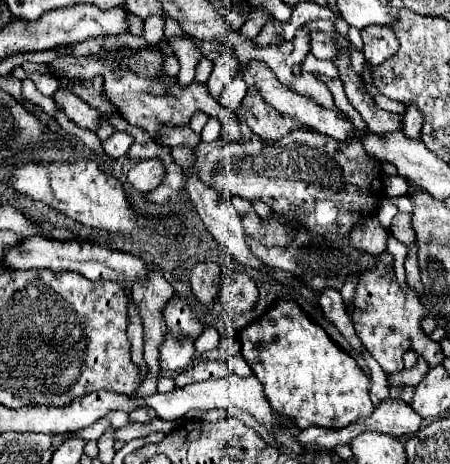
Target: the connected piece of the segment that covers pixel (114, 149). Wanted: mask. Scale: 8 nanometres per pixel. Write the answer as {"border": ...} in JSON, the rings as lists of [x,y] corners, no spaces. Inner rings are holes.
{"border":[[[116,132],[112,138],[108,138],[106,142],[102,142],[102,148],[104,152],[110,156],[110,158],[120,158],[124,154],[128,154],[128,148],[133,143],[133,138],[126,132]]]}

